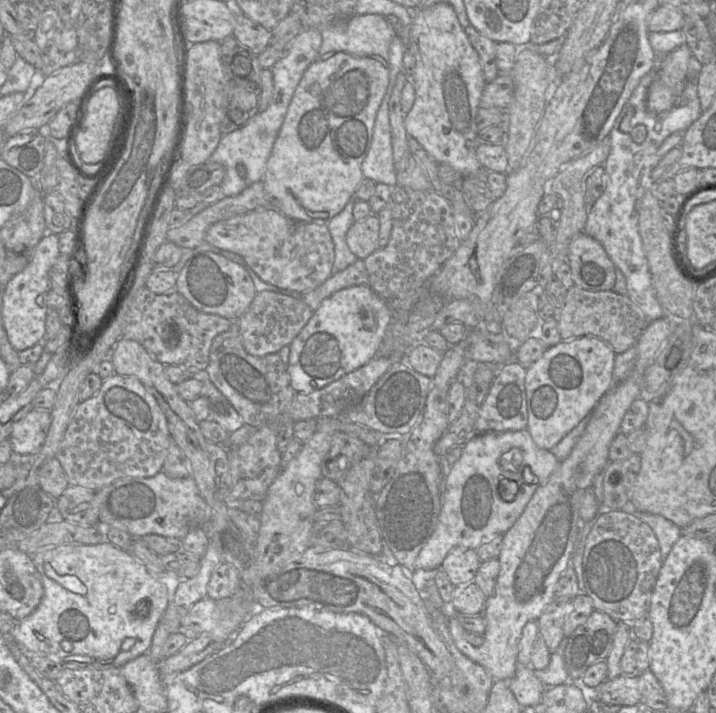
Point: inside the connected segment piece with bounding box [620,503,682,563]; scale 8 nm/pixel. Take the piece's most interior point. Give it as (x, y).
(667, 532)

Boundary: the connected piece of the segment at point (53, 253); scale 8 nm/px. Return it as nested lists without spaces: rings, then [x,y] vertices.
[[[44,235],[26,268],[12,277],[6,286],[2,302],[2,319],[12,347],[21,352],[44,341],[46,336],[47,294],[50,291],[49,272],[60,255],[59,236]]]

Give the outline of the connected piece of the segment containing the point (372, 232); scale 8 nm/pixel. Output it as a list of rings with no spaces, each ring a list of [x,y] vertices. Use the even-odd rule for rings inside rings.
[[[371,213],[361,221],[354,220],[346,234],[347,245],[357,258],[365,259],[379,248],[379,232],[379,218]]]

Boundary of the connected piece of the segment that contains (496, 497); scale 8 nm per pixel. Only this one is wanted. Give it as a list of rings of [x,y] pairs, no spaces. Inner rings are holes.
[[[527,428],[517,431],[474,433],[463,445],[462,455],[451,465],[450,472],[443,481],[442,506],[438,522],[434,532],[416,558],[416,568],[421,568],[426,571],[436,571],[441,567],[447,554],[456,547],[477,549],[484,541],[496,535],[503,535],[506,533],[523,513],[526,505],[531,500],[536,490],[540,486],[546,484],[559,464],[560,461],[550,450],[540,448],[535,444]],[[512,448],[521,450],[522,464],[523,466],[531,468],[531,471],[534,474],[534,481],[532,483],[527,483],[524,480],[523,469],[522,478],[520,480],[506,478],[507,480],[517,482],[519,486],[515,498],[511,501],[507,501],[501,496],[500,482],[504,477],[504,472],[511,474],[508,472],[511,470],[507,470],[501,466],[501,457]]]

